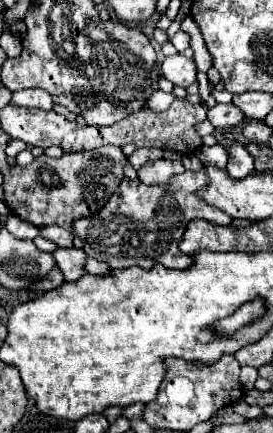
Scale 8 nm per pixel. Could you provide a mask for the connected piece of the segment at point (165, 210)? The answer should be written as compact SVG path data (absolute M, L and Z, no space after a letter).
M185 171L171 177L167 185L143 185L139 179L123 177L103 209L91 217L79 217L73 221L73 233L83 241L87 257L95 257L111 269L127 269L133 265L149 269L155 263L169 269L187 269L191 259L181 251L175 253L175 245L179 245L187 223L195 217L219 226L232 223L231 217L209 207L195 195L203 185L207 185L207 175L203 171Z

